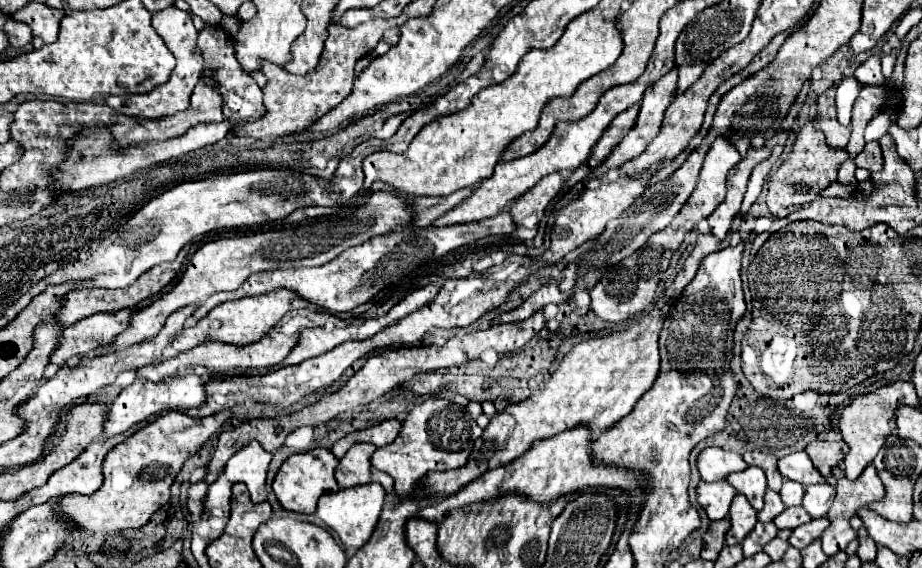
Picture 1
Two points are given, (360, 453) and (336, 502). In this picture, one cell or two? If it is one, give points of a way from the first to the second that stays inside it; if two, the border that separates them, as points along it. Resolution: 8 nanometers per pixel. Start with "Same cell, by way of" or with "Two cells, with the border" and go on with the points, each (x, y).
Two cells, with the border (341, 488), (357, 487), (358, 485), (365, 485), (366, 483), (379, 483), (380, 485), (382, 485), (384, 491), (388, 495)

